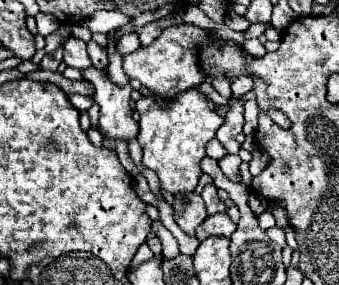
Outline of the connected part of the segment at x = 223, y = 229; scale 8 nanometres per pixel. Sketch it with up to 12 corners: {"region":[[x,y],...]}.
{"region":[[227,213],[207,217],[195,237],[231,237],[235,223]]}

